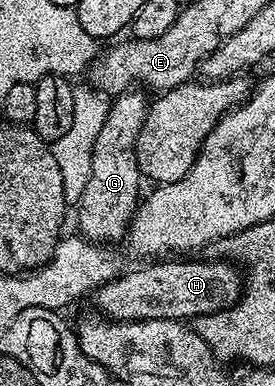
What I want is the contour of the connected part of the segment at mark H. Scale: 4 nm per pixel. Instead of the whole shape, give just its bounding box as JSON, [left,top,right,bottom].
[95,259,242,321]

